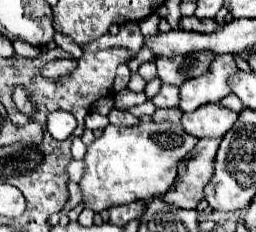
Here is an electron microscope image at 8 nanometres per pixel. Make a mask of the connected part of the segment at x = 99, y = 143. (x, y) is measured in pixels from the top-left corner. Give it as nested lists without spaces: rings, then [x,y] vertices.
[[[138,123],[134,127],[108,125],[100,137],[96,137],[84,157],[84,177],[80,179],[84,207],[100,213],[114,205],[130,203],[136,199],[148,201],[156,195],[164,195],[176,179],[176,163],[184,159],[196,145],[196,137],[184,133],[182,125],[174,123]]]

